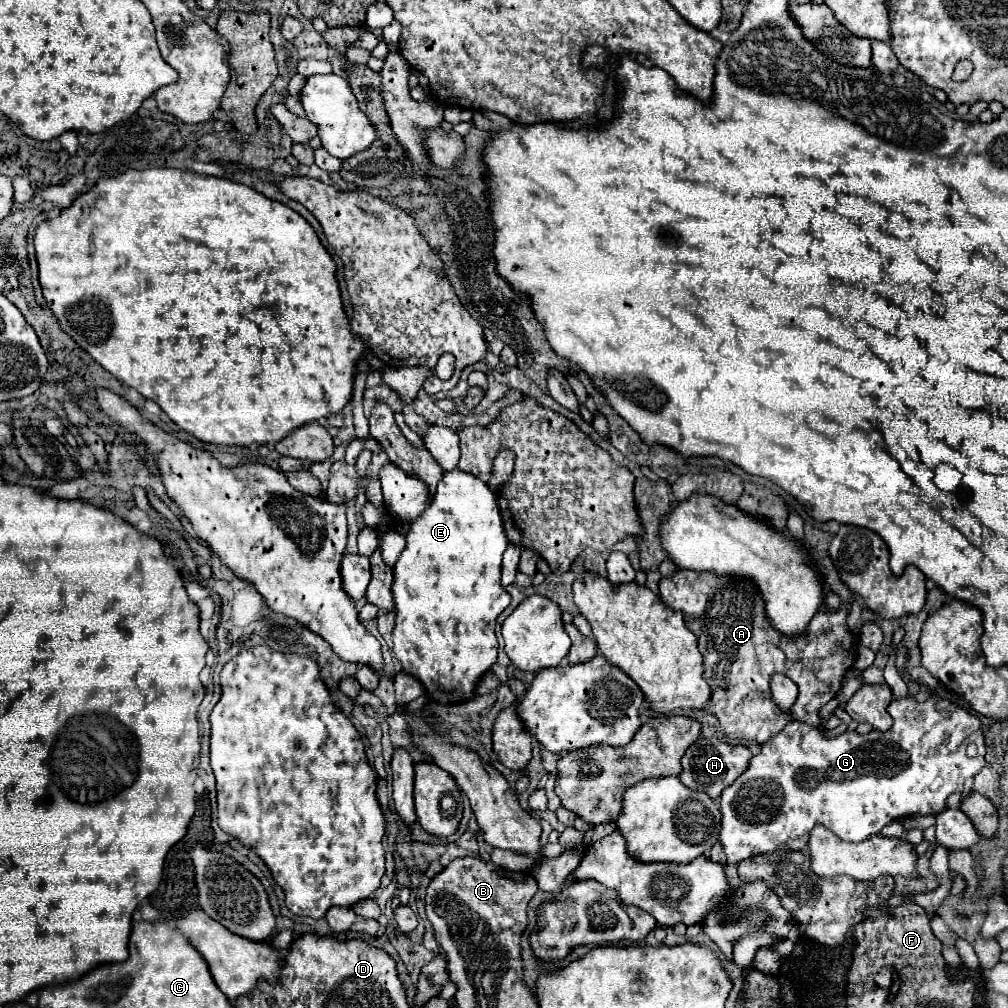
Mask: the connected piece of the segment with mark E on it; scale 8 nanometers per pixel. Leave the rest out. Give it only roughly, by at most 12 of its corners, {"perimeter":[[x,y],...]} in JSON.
{"perimeter":[[444,473],[394,565],[394,655],[431,700],[496,663],[508,539]]}

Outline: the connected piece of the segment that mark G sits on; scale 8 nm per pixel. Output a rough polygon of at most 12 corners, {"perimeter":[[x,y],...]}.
{"perimeter":[[940,697],[886,733],[790,721],[722,793],[726,865],[942,813],[984,767]]}

